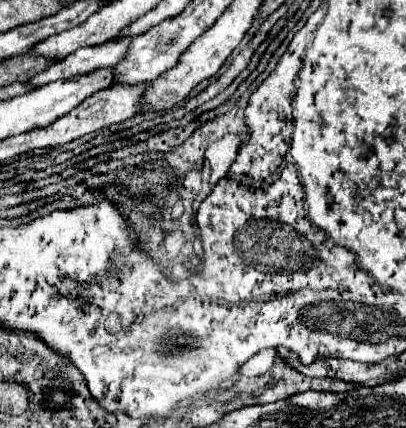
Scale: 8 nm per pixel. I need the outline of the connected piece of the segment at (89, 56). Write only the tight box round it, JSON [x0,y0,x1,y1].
[29,36,133,86]

